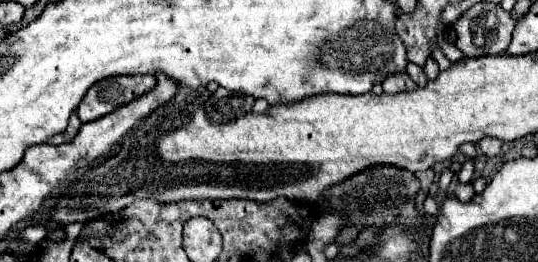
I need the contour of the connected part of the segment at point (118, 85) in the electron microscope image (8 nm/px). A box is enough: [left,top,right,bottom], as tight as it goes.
[77,75,155,123]

